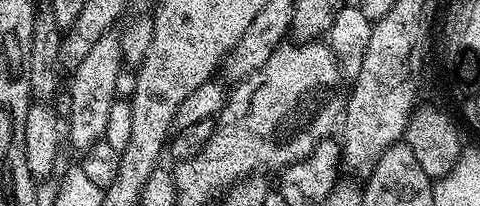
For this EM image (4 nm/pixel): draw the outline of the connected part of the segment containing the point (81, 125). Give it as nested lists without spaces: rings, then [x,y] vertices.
[[[107,34],[100,38],[100,42],[96,42],[96,46],[92,46],[92,50],[88,50],[84,62],[80,62],[73,70],[74,76],[70,80],[70,136],[68,132],[68,144],[78,151],[78,154],[84,154],[93,144],[98,143],[106,135],[106,127],[108,126],[108,110],[112,110],[115,102],[116,77],[120,74],[120,70],[124,66],[122,63],[122,46],[117,39],[113,40],[113,35]]]

